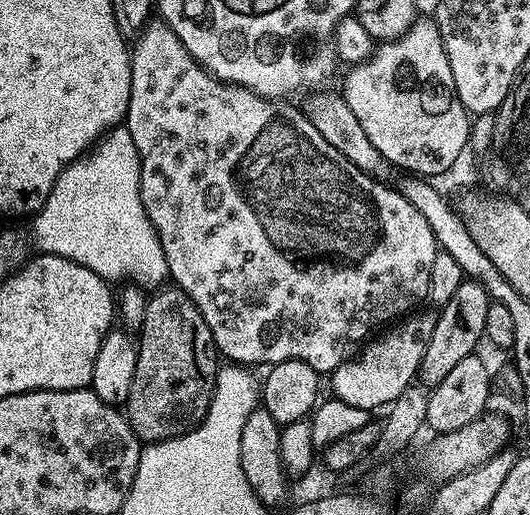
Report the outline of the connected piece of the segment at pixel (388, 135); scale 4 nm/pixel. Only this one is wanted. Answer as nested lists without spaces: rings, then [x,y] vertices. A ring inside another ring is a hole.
[[[420,16],[404,37],[380,44],[369,61],[352,65],[346,72],[347,83],[341,93],[347,99],[347,106],[357,115],[357,123],[361,123],[365,135],[369,135],[369,143],[396,170],[408,169],[411,175],[445,172],[460,154],[461,147],[472,140],[472,118],[457,95],[453,71],[449,71],[449,55],[445,55],[441,43],[441,31],[430,16]]]

